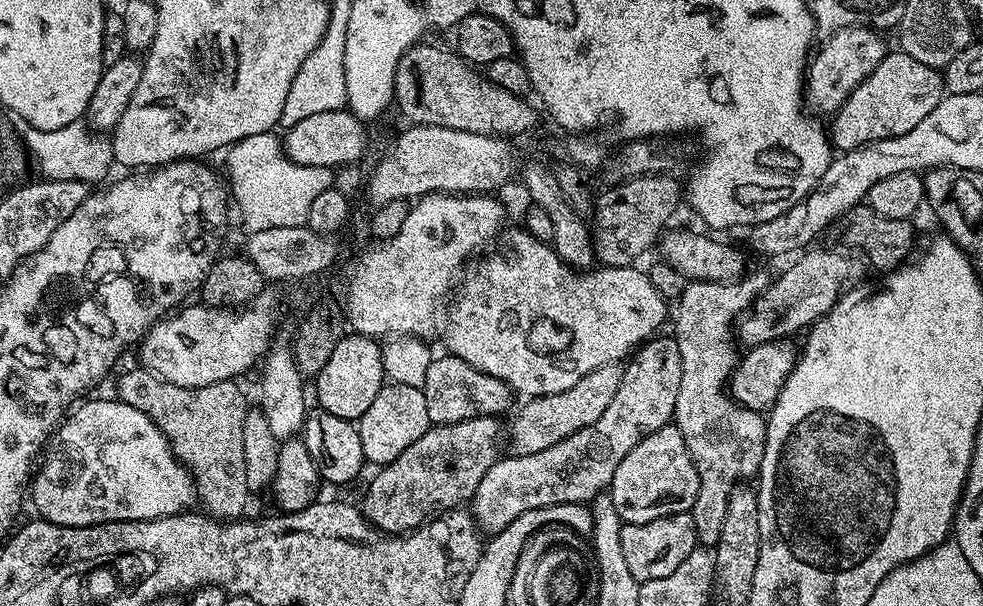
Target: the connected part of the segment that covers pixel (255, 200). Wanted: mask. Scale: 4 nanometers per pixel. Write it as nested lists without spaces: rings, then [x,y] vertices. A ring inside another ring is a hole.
[[[272,130],[262,134],[250,134],[227,149],[230,196],[240,207],[240,220],[245,233],[258,230],[274,230],[278,226],[305,227],[310,214],[310,205],[322,190],[333,187],[333,169],[322,166],[302,166],[284,152],[279,135]],[[232,183],[232,184],[231,184]]]

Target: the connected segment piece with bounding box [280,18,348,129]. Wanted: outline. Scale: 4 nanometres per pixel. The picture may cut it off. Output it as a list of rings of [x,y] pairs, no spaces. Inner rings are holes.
[[[333,18],[328,21],[326,34],[322,42],[302,62],[298,74],[294,74],[294,82],[290,82],[290,94],[286,94],[286,106],[282,106],[280,124],[290,129],[302,118],[310,114],[322,114],[326,110],[341,110],[347,105],[346,74],[344,73],[344,55],[346,54],[346,19]]]

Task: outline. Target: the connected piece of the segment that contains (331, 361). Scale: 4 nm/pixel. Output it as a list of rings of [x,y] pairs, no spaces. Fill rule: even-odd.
[[[344,334],[334,347],[333,354],[327,359],[326,366],[314,377],[316,400],[320,403],[317,405],[338,418],[356,422],[362,414],[366,414],[370,402],[378,398],[378,390],[385,383],[381,345],[370,336]]]

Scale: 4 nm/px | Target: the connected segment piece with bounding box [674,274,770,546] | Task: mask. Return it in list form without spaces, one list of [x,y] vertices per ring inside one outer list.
[[[751,274],[722,284],[710,280],[694,280],[688,283],[674,308],[674,320],[676,316],[674,339],[678,342],[679,352],[682,353],[682,383],[678,389],[674,423],[678,430],[682,430],[682,438],[686,438],[686,450],[690,450],[690,458],[698,470],[698,498],[694,498],[691,514],[694,518],[696,539],[704,546],[715,546],[720,541],[728,499],[737,484],[751,481],[760,471],[768,433],[765,417],[754,409],[737,404],[726,389],[732,379],[732,369],[738,363],[737,345],[733,340],[734,325],[738,318],[752,307],[757,296],[769,283],[769,277]]]

